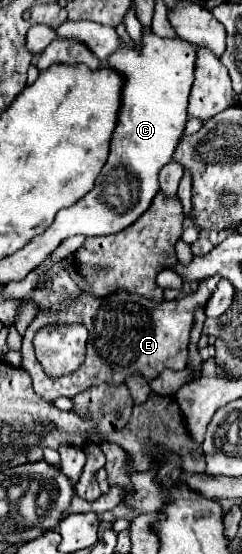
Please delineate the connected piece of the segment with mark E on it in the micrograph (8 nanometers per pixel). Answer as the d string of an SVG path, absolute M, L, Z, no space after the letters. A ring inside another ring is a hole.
M212 275L204 281L200 281L198 289L184 295L182 299L172 299L172 301L150 301L142 295L132 295L132 293L112 293L112 295L106 295L106 297L94 297L90 293L78 293L78 287L74 285L72 287L72 293L58 285L58 283L50 283L48 289L42 289L42 291L32 291L30 297L34 299L34 303L38 305L38 315L36 319L30 323L30 327L26 329L26 335L24 335L24 341L22 341L22 367L30 373L32 377L33 388L42 399L46 401L52 401L56 397L76 397L78 393L86 391L88 387L92 387L96 381L106 381L106 383L122 383L128 375L132 373L142 373L148 381L150 379L156 379L164 369L184 369L186 367L186 359L188 359L188 343L190 343L190 331L194 327L194 313L196 309L204 309L208 299L210 299L210 293L214 293L218 281L222 277L220 275ZM48 323L82 323L90 337L88 337L88 355L86 355L86 361L80 365L80 369L76 369L74 373L68 373L62 377L48 377L42 368L42 365L38 363L36 355L34 355L34 345L32 345L32 339L36 335L36 331Z

